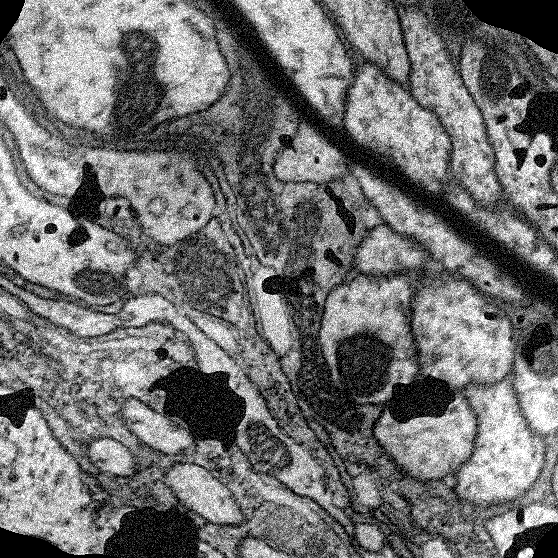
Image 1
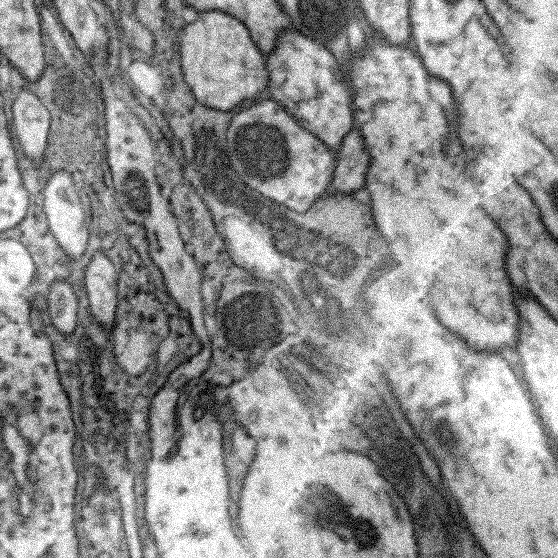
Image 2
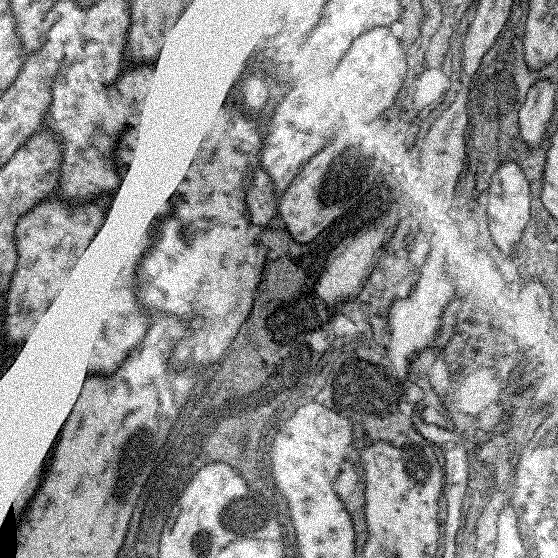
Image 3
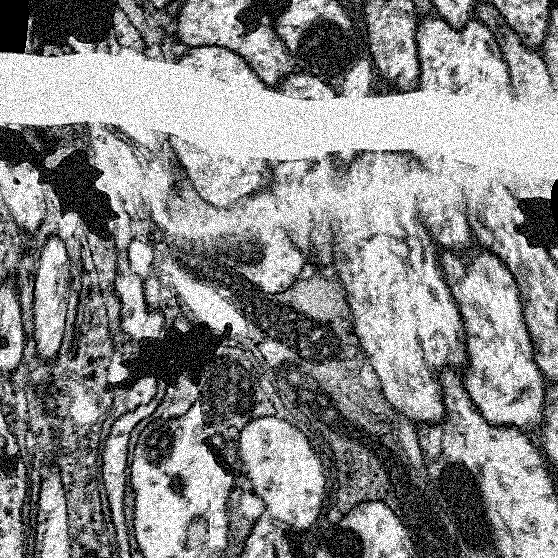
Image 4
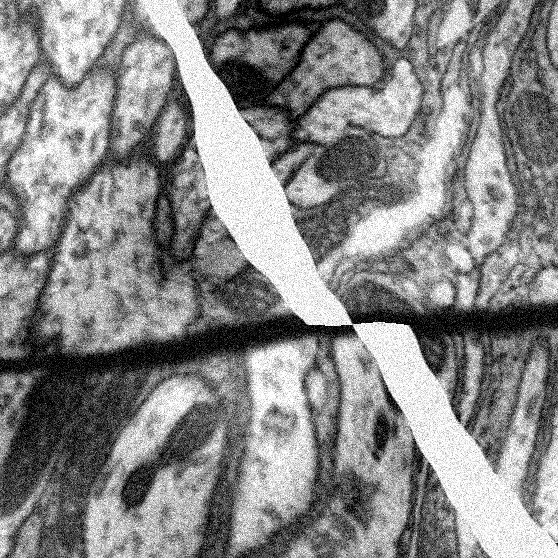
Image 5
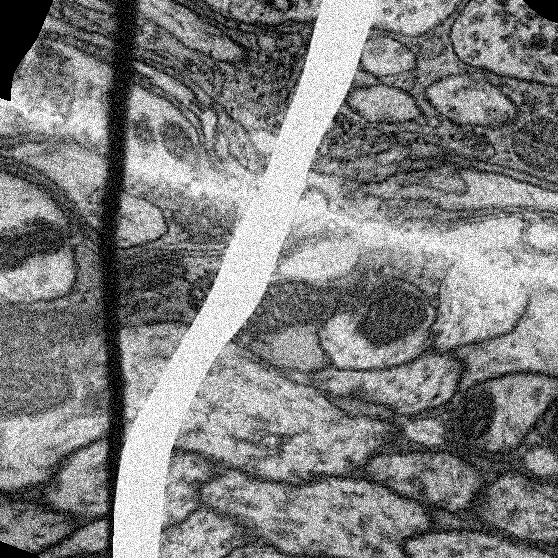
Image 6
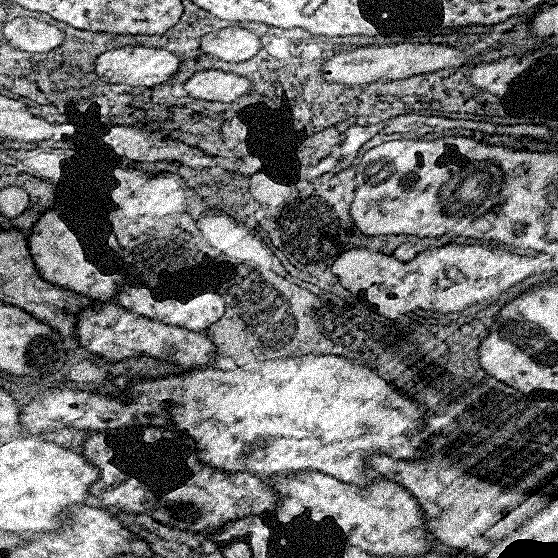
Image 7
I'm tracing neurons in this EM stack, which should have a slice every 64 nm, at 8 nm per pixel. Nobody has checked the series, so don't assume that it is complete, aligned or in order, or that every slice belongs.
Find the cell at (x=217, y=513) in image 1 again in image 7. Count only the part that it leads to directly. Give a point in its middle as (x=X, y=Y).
(x=140, y=65)

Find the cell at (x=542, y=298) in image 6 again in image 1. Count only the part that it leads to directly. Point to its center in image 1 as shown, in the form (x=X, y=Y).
(x=502, y=465)

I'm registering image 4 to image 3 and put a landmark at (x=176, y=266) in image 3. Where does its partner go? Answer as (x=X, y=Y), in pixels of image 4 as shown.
(x=424, y=291)

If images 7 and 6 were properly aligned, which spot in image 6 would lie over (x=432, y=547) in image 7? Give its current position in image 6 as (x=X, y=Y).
(x=26, y=498)

